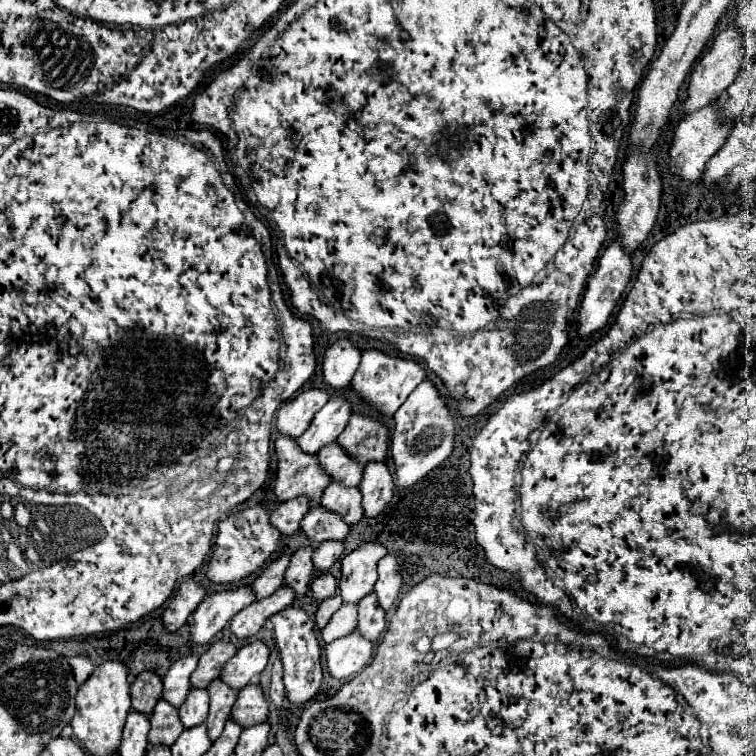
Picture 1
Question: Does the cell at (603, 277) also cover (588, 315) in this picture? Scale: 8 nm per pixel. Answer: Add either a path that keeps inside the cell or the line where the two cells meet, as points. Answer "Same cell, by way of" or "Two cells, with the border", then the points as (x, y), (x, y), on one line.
Same cell, by way of (593, 296)

